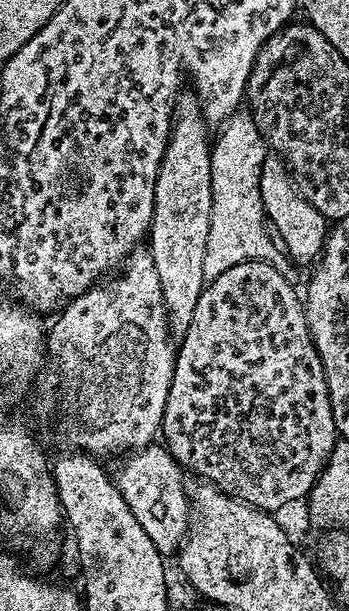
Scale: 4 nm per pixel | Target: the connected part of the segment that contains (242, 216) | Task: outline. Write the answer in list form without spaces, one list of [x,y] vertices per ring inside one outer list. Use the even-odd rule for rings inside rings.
[[[236,112],[222,123],[219,135],[211,146],[212,210],[205,248],[204,272],[214,276],[229,272],[242,262],[268,262],[285,280],[298,283],[295,262],[286,253],[277,252],[266,231],[268,220],[261,200],[261,168],[269,155],[269,147],[254,118],[247,112]]]

